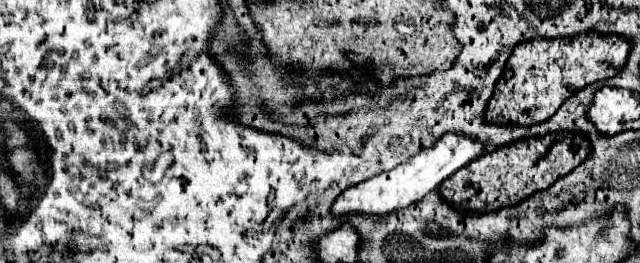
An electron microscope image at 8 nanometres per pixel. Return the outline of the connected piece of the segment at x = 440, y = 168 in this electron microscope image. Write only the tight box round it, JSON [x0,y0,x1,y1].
[331,134,483,218]

